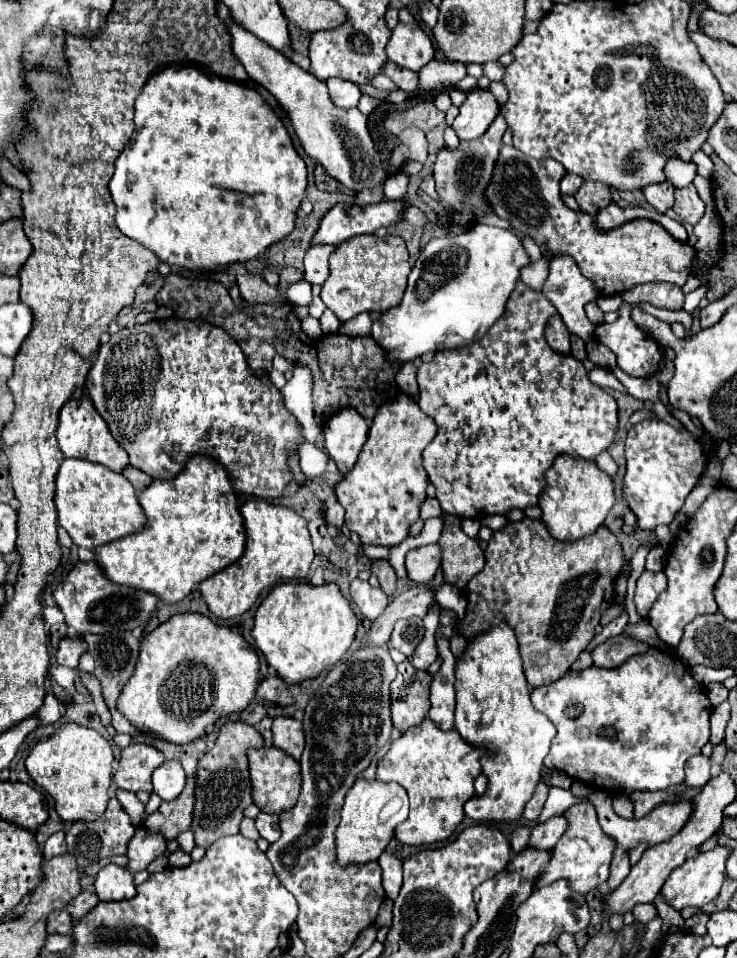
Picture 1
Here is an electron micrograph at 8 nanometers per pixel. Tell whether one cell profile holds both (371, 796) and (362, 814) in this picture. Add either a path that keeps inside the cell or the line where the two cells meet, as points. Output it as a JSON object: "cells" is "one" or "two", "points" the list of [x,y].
{"cells":"one","points":[[363,801]]}

